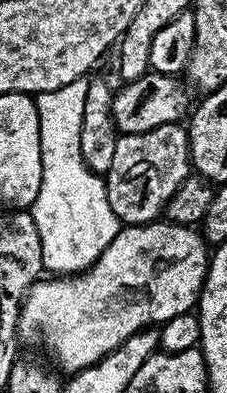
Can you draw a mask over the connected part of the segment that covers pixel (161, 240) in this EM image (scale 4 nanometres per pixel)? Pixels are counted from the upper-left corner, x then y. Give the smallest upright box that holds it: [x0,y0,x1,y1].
[18,221,209,372]

